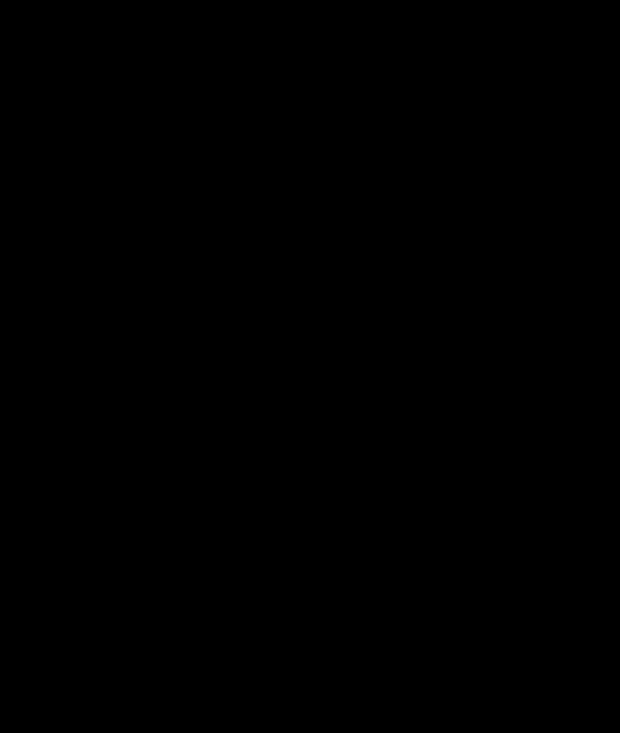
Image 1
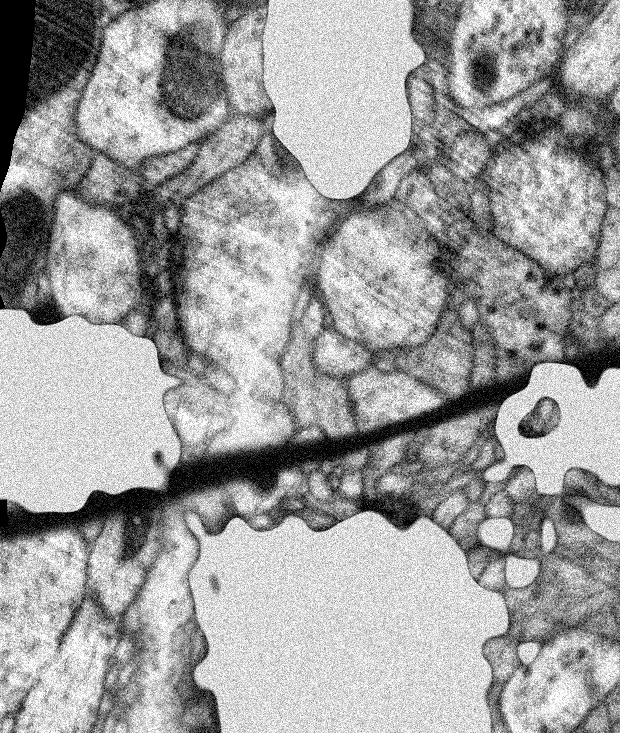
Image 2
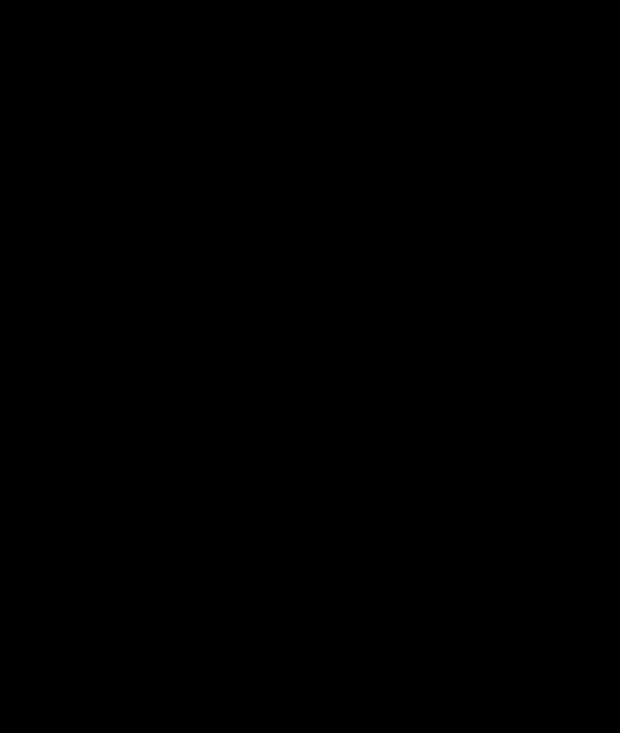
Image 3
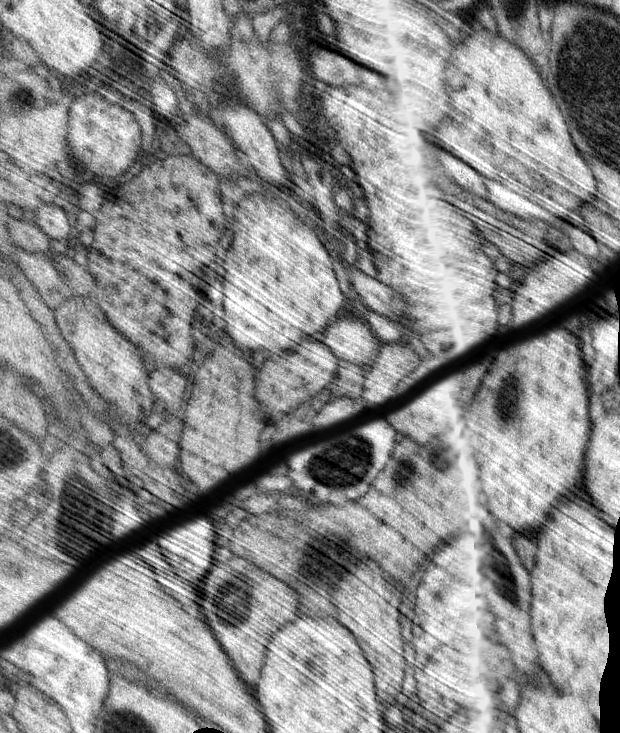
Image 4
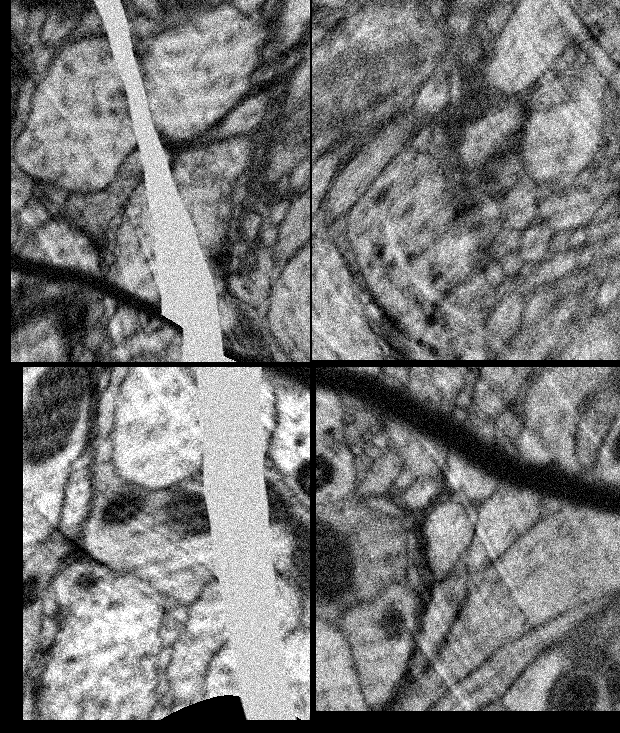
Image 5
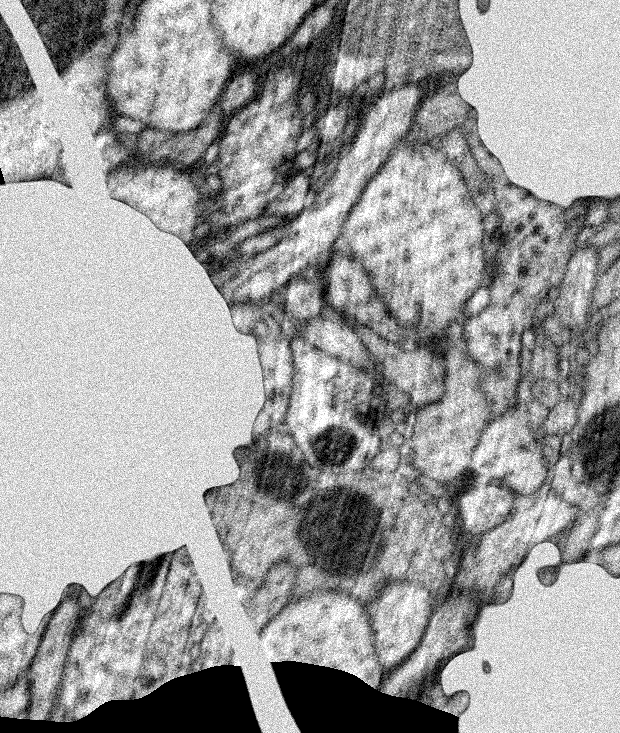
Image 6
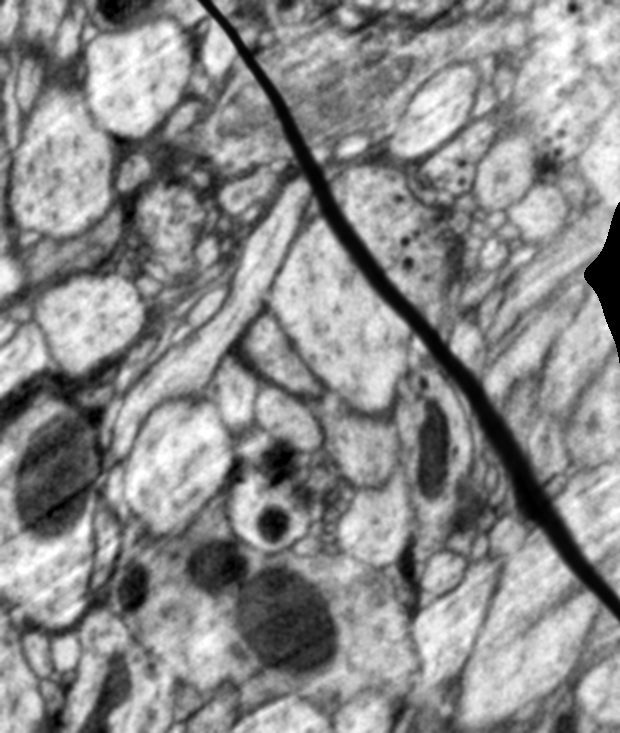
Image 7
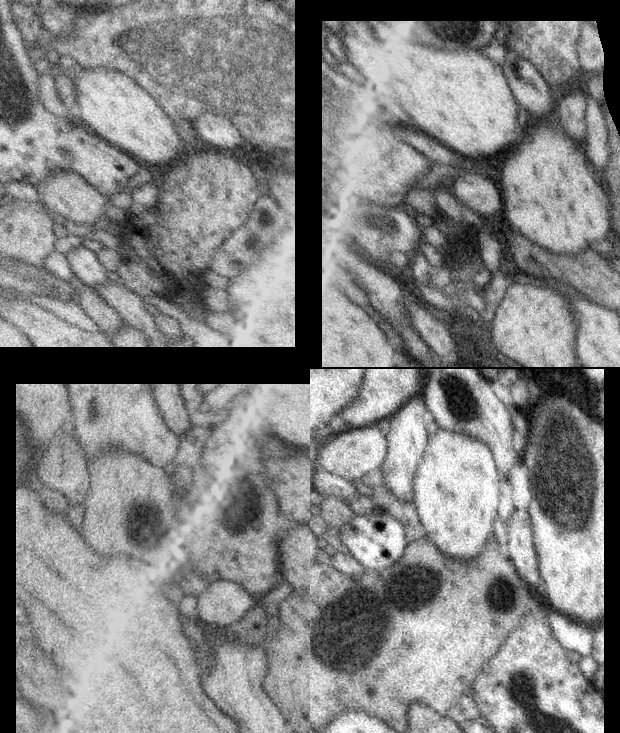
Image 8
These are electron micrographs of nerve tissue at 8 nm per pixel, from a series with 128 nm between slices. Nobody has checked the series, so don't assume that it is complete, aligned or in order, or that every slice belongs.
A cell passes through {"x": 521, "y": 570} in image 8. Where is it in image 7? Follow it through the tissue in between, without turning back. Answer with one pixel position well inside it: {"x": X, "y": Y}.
{"x": 108, "y": 533}

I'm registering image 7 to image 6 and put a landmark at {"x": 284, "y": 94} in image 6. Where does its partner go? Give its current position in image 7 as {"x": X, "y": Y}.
{"x": 181, "y": 166}

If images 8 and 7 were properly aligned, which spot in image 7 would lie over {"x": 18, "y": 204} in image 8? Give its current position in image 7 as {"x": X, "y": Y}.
{"x": 544, "y": 197}

